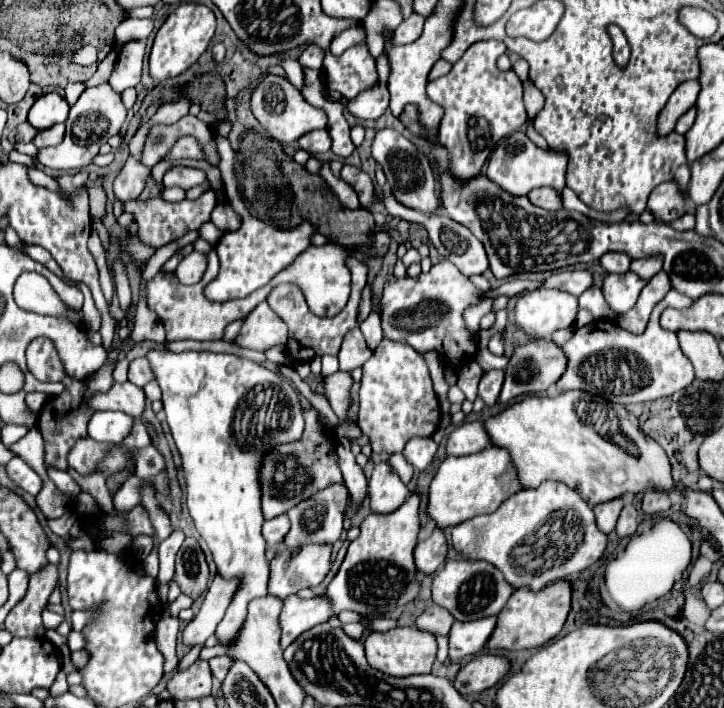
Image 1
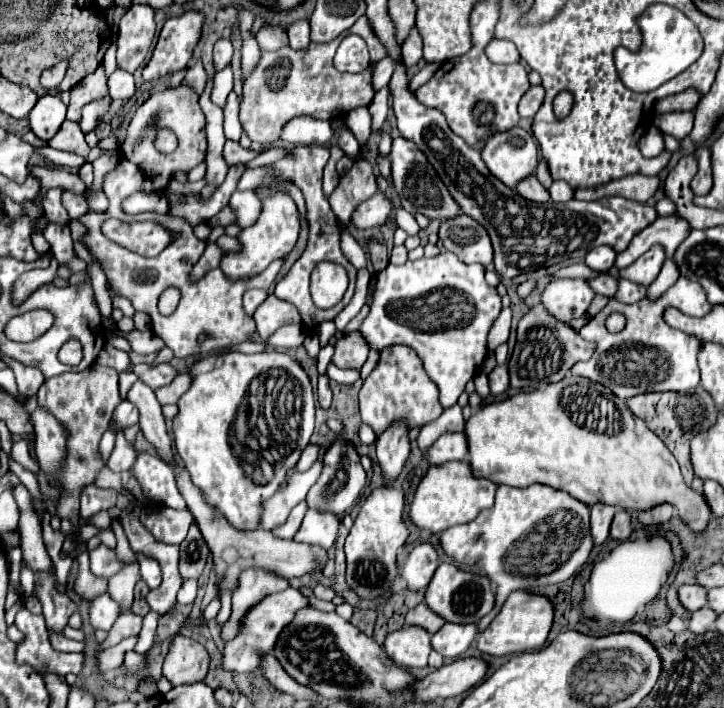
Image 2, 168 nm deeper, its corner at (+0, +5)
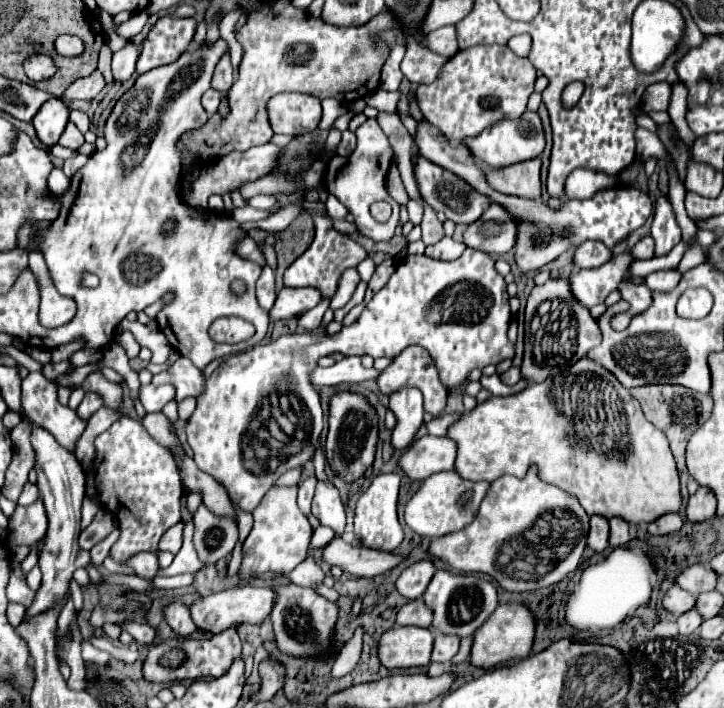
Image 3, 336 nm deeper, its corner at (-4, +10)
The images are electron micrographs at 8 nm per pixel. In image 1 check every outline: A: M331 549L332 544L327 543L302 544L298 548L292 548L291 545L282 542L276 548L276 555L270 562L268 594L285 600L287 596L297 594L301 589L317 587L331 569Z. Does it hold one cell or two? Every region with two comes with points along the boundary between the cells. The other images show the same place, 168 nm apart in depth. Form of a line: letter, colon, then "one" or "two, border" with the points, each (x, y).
A: one

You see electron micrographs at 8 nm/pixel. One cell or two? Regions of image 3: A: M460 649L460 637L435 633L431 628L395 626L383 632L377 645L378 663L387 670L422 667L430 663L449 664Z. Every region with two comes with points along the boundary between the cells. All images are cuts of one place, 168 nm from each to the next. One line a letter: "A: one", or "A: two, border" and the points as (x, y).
A: two, border (435, 633), (430, 652), (430, 662)

